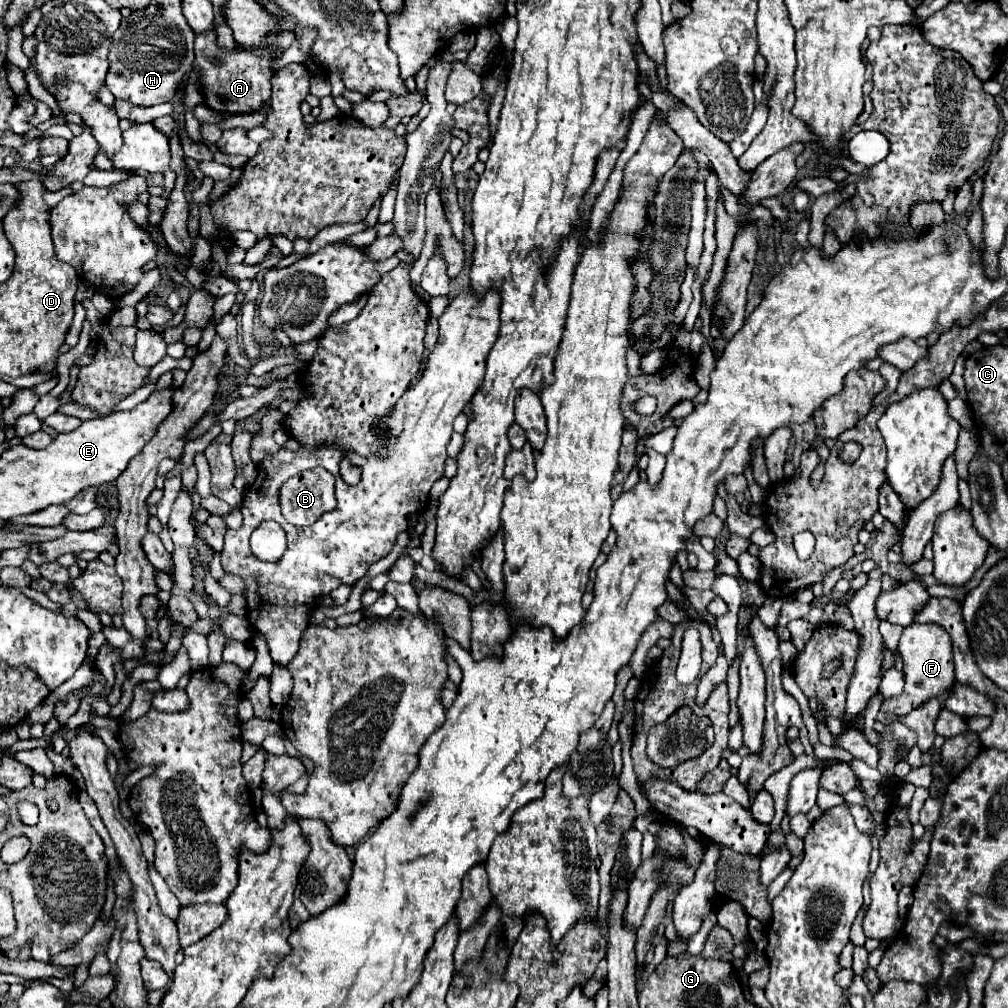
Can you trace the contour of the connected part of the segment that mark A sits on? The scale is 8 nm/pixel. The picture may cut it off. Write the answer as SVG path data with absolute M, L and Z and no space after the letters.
M214 30L196 36L196 60L194 68L200 70L206 106L216 112L256 112L270 98L270 62L272 58L258 56L254 52L226 52L216 46Z

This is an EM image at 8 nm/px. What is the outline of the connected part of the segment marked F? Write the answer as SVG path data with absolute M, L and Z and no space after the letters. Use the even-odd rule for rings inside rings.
M910 624L904 628L902 638L900 638L900 656L904 662L904 678L906 678L906 686L904 692L896 698L884 700L882 708L878 712L878 720L882 722L884 716L896 714L896 716L904 716L908 714L914 706L920 706L922 702L930 700L930 698L938 698L948 694L948 690L952 688L952 684L956 682L954 678L954 658L952 658L952 642L948 632L938 626L938 624Z

